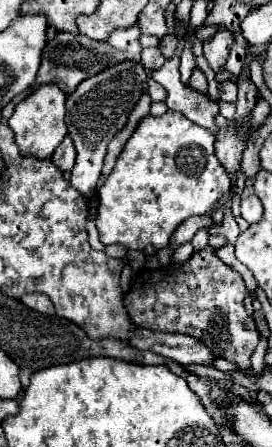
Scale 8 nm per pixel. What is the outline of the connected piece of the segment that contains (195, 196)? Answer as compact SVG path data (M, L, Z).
M168 111L162 117L148 115L140 121L132 137L126 141L116 167L96 193L96 227L100 231L100 241L102 245L120 243L128 249L144 249L148 245L164 249L168 247L172 233L184 219L194 215L210 215L214 205L226 191L230 191L230 177L214 155L214 137L208 135L208 131L176 111Z

